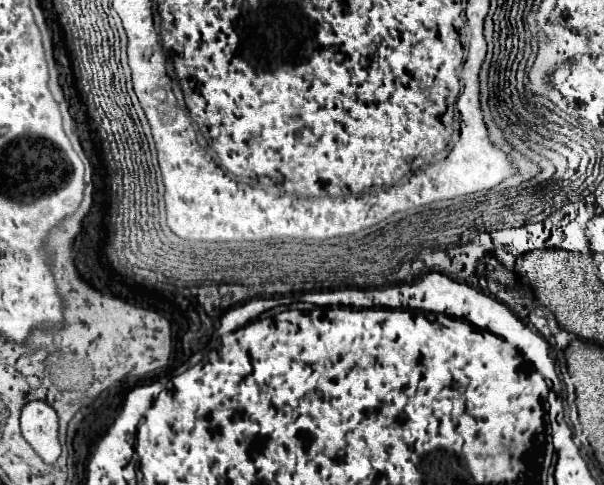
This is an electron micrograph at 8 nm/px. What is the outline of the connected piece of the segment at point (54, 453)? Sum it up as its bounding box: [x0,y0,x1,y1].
[22,401,60,463]

